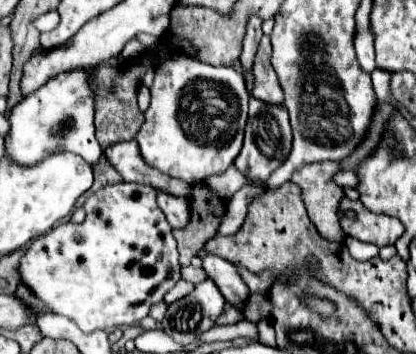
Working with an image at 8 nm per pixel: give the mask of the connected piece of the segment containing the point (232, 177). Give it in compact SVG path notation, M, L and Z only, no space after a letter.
M231 165L225 173L207 177L203 183L207 189L215 191L215 195L219 195L219 197L223 195L223 199L231 199L245 183L249 183L249 179L243 177L235 165Z

